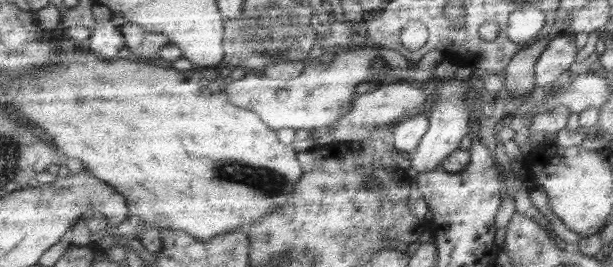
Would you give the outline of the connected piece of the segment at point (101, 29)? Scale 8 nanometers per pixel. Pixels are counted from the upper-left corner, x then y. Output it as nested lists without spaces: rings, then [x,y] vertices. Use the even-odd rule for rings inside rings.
[[[111,20],[96,25],[89,44],[94,54],[102,54],[102,58],[116,58],[127,46],[121,26]]]

